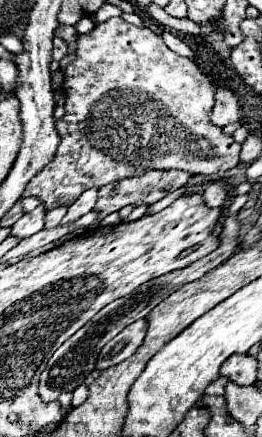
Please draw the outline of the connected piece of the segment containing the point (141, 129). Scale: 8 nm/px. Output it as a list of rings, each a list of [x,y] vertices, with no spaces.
[[[110,18],[102,24],[96,24],[92,28],[90,34],[84,34],[84,36],[78,36],[78,46],[76,46],[76,60],[64,70],[64,96],[66,96],[66,114],[64,118],[60,118],[56,122],[56,132],[60,136],[60,144],[58,144],[58,150],[54,154],[54,158],[50,160],[50,164],[46,164],[46,168],[42,168],[26,186],[24,190],[24,196],[36,196],[44,202],[46,210],[52,210],[56,206],[70,206],[74,204],[74,200],[88,188],[100,188],[100,186],[106,186],[110,182],[116,182],[116,180],[122,180],[122,178],[128,178],[128,176],[140,176],[142,172],[148,172],[148,170],[170,170],[170,168],[180,168],[180,170],[186,170],[190,174],[202,174],[202,176],[208,176],[208,178],[218,178],[222,176],[224,172],[232,170],[240,160],[238,160],[238,154],[240,154],[240,144],[234,142],[232,136],[226,136],[224,132],[220,132],[220,128],[212,126],[208,122],[208,114],[214,106],[214,86],[210,84],[210,80],[200,72],[200,68],[190,60],[190,58],[184,58],[184,56],[178,56],[176,52],[172,52],[158,34],[154,34],[150,28],[136,28],[132,24],[126,24],[124,18]]]

